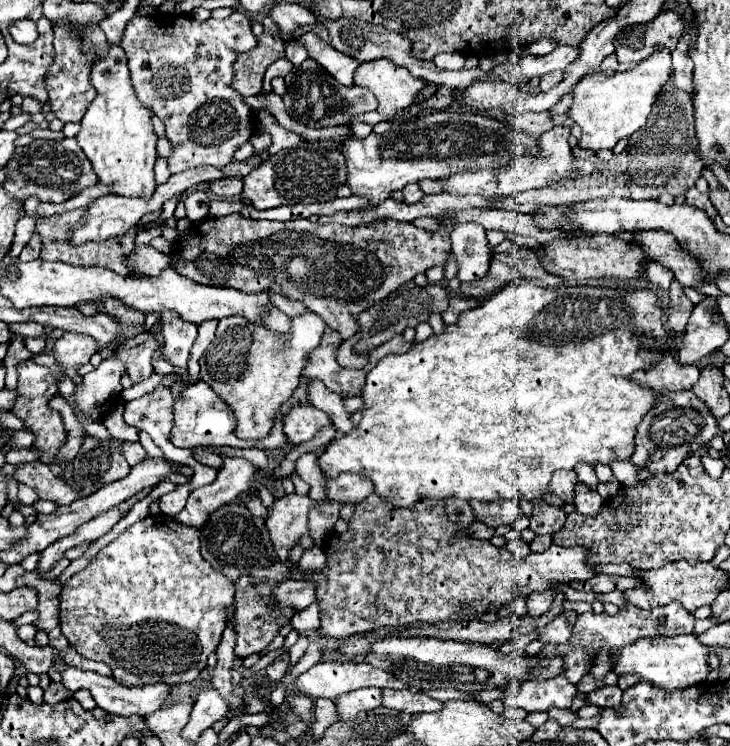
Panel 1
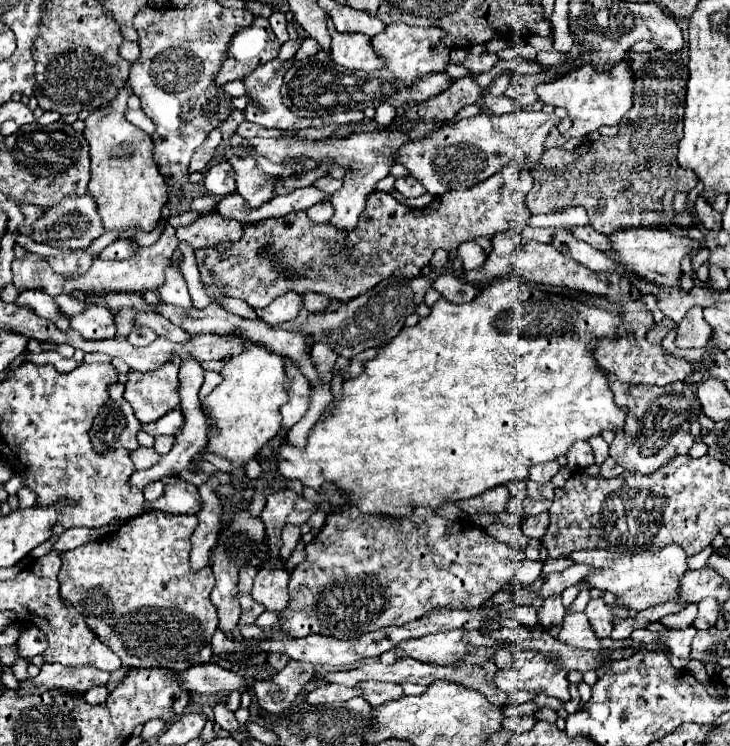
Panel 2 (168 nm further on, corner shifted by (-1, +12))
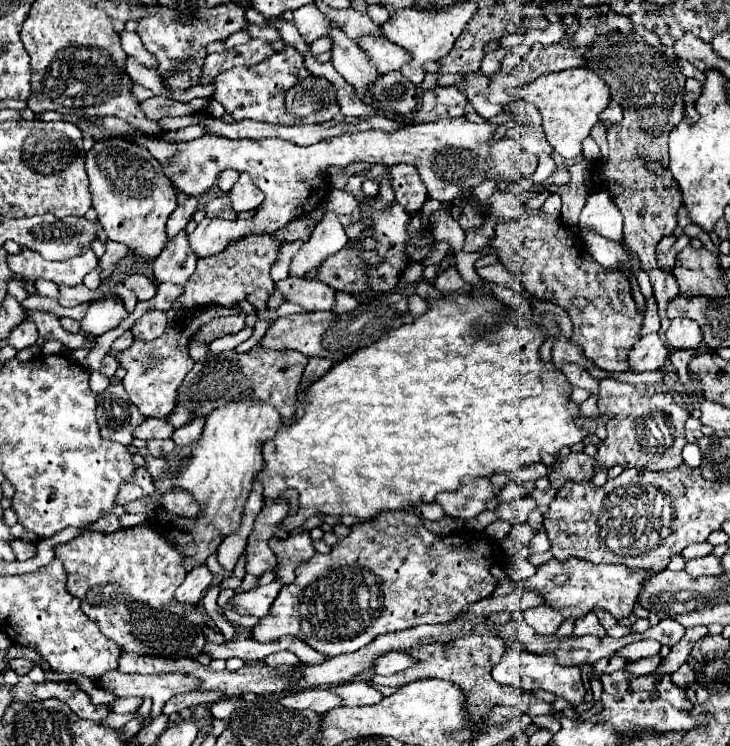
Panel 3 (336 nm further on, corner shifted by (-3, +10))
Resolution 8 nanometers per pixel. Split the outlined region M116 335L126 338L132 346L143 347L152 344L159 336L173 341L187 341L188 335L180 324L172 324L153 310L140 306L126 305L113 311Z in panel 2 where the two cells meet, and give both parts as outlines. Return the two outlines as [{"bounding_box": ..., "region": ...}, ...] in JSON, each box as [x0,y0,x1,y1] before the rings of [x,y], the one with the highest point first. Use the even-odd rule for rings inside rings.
[{"bounding_box":[113,305,188,341],"region":[[[126,305],[113,311],[116,335],[128,337],[134,329],[147,327],[156,335],[169,337],[173,341],[187,341],[188,335],[180,324],[172,324],[170,320],[164,318],[153,310],[141,309],[140,306]]]},{"bounding_box":[126,327,159,347],"region":[[[141,327],[130,332],[126,338],[126,341],[132,346],[143,347],[148,346],[148,344],[152,344],[152,342],[154,342],[154,340],[158,337],[159,336],[156,335],[154,330],[147,327]]]}]

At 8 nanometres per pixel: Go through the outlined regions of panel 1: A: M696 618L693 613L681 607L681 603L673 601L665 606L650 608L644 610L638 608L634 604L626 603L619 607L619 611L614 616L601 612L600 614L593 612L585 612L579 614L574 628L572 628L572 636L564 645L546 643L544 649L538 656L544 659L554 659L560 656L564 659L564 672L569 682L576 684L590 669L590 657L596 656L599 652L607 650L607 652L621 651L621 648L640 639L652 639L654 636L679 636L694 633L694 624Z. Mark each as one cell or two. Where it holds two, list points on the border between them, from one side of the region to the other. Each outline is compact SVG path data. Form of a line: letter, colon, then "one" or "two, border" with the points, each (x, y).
A: one

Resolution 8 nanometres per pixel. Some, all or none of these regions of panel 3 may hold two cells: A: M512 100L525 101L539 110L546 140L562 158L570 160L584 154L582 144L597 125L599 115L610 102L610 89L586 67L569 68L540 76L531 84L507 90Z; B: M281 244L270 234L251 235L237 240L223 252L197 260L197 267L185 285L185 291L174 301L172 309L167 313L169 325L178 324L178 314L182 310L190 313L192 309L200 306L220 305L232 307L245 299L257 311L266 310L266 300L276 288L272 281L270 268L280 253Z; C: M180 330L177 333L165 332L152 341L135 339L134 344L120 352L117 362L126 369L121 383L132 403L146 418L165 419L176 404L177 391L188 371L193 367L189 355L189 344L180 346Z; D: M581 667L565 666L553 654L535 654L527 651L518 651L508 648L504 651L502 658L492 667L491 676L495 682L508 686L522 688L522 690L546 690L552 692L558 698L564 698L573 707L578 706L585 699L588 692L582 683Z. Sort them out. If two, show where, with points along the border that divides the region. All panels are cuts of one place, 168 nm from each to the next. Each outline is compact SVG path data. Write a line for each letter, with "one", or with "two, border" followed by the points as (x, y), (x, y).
A: one
B: one
C: one
D: one

